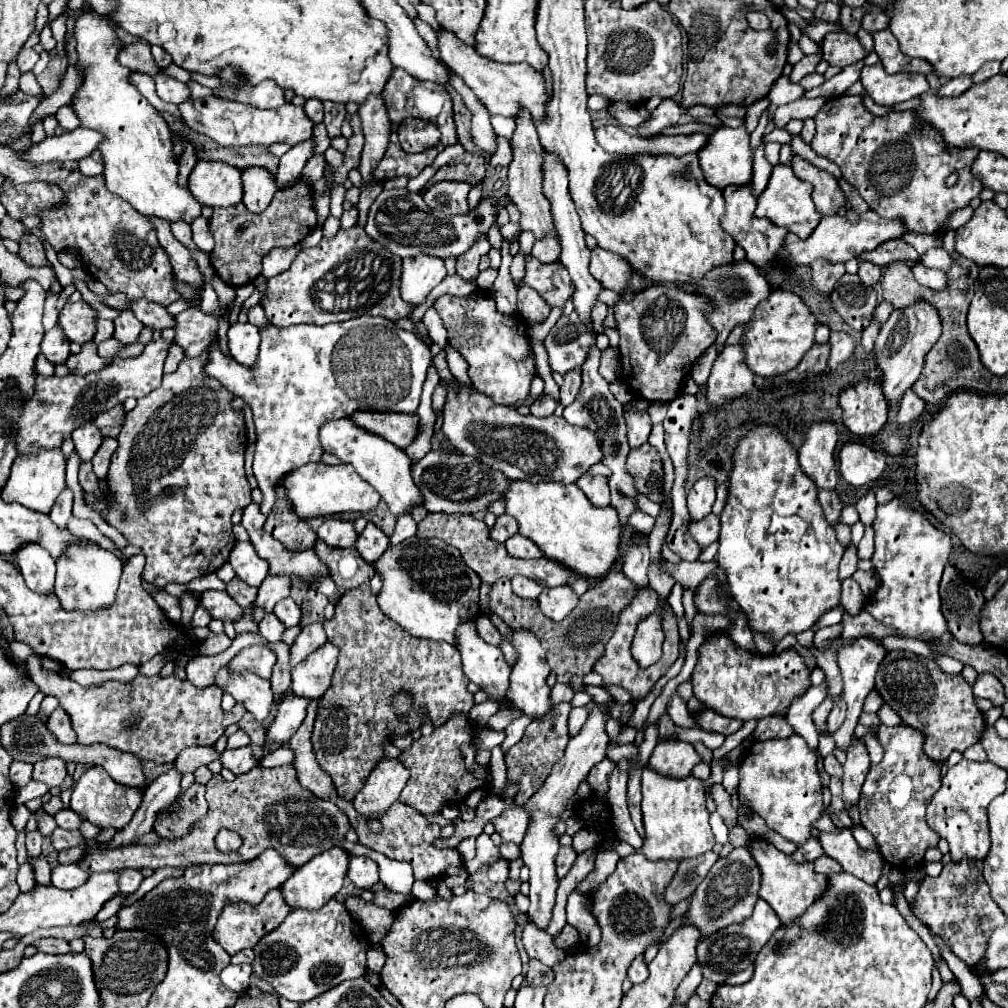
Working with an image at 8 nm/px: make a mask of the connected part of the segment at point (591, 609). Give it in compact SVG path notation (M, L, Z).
M611 570L607 578L599 580L593 588L589 588L581 596L579 604L575 606L569 618L565 618L563 622L553 622L541 614L537 600L519 598L511 590L511 582L507 578L501 578L499 582L491 586L491 610L511 630L525 628L531 634L535 634L547 654L547 664L551 666L551 672L557 676L557 682L571 686L575 692L581 692L585 688L583 676L589 674L595 662L605 654L605 644L615 632L621 610L627 608L627 604L631 604L637 592L639 592L639 586L633 584L621 570Z

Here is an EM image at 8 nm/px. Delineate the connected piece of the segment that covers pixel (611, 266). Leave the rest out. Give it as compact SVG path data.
M595 248L591 252L589 268L591 268L593 278L599 280L603 288L609 288L617 294L621 294L627 286L631 286L635 292L639 292L651 284L639 272L635 272L625 258L613 254L613 252L607 252L603 248Z

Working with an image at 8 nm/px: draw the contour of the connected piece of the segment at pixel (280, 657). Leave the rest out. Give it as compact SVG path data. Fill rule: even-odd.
M279 642L279 644L269 644L275 654L277 654L277 664L275 664L275 670L273 670L273 676L271 676L271 686L273 686L273 694L275 694L275 702L273 702L273 708L271 708L271 714L267 716L267 720L261 722L263 730L267 732L271 722L275 720L277 716L277 708L283 700L283 694L285 690L291 686L291 666L289 666L289 646L285 642Z

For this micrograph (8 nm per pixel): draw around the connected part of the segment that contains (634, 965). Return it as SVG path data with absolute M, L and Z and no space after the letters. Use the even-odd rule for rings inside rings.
M643 954L637 956L637 958L631 962L631 966L629 966L629 970L627 970L627 976L629 976L629 980L631 980L633 984L645 982L645 980L649 978L649 970L647 970L647 964L645 964Z

